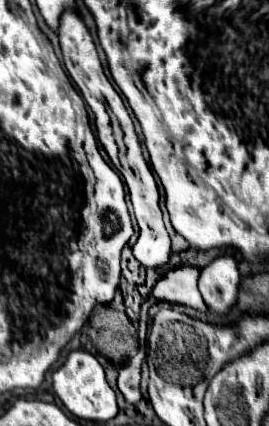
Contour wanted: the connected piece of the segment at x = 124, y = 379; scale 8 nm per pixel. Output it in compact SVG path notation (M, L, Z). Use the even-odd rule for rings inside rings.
M147 346L140 347L137 354L124 365L118 373L118 389L128 403L138 403L142 398L140 391L140 365L146 358Z

